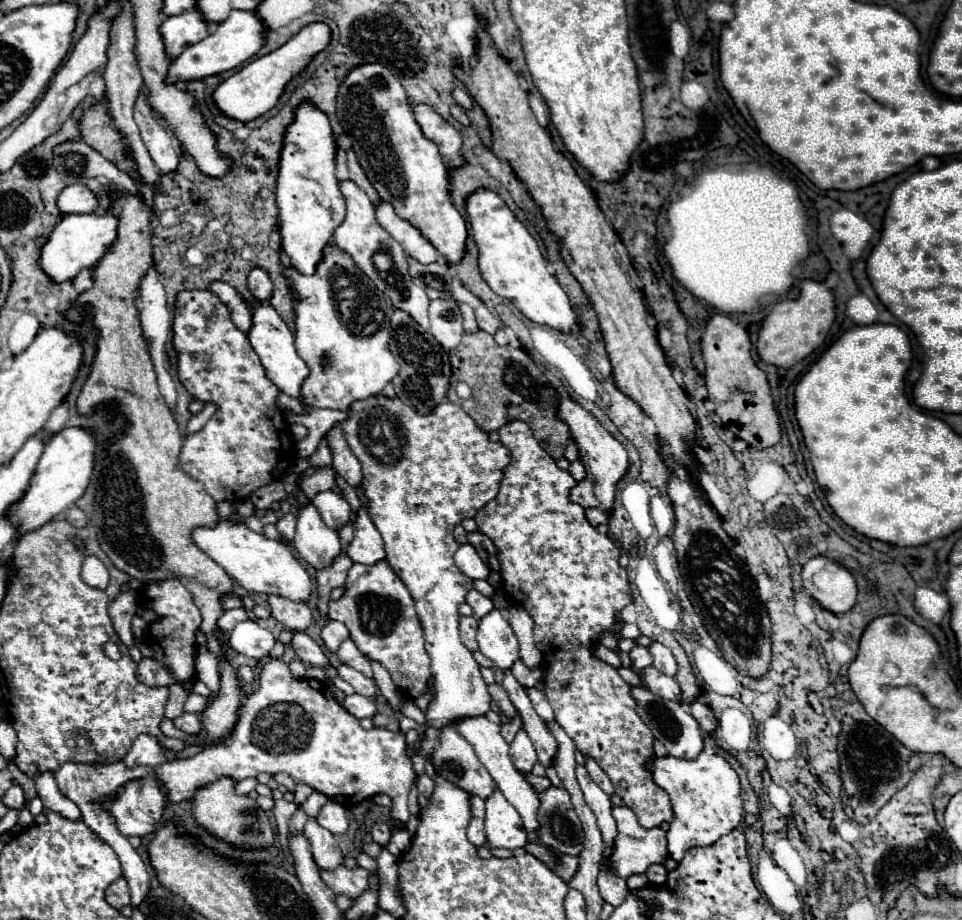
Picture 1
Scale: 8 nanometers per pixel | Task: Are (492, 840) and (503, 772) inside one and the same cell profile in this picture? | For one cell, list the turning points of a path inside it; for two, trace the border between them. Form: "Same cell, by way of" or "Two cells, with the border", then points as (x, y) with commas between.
Two cells, with the border (496, 788), (503, 792), (507, 802), (512, 804), (521, 815), (523, 826), (527, 831), (528, 843)

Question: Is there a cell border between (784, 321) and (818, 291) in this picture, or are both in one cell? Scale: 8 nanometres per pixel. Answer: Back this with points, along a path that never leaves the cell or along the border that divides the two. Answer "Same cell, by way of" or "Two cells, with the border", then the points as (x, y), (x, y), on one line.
Same cell, by way of (799, 306)

